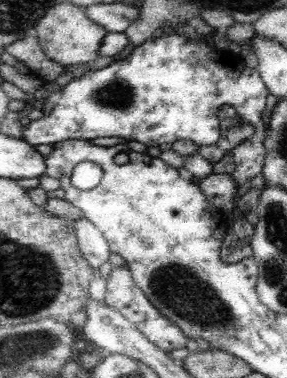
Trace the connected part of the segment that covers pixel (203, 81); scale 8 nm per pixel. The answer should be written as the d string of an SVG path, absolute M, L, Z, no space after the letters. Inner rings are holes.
M158 34L152 40L143 42L141 45L135 46L131 53L127 55L124 59L115 60L111 64L102 69L97 69L95 71L90 71L85 73L85 75L80 78L74 78L69 82L67 87L61 89L63 97L59 101L59 104L52 109L51 115L43 116L43 119L37 119L31 121L31 123L26 127L21 129L21 136L23 139L31 144L36 145L55 145L57 141L67 141L69 139L81 138L82 140L90 141L96 137L122 137L125 140L138 140L144 143L146 146L159 147L162 143L173 143L178 139L189 139L189 141L194 141L200 147L216 147L220 140L220 123L218 118L218 109L223 105L231 105L235 108L236 114L240 117L240 121L245 121L249 125L253 126L253 135L250 139L245 139L239 145L229 149L227 153L232 153L234 157L235 169L236 171L232 174L234 182L238 187L243 187L245 183L249 183L253 177L257 177L262 171L262 167L265 159L265 146L264 137L266 134L265 123L261 120L261 112L265 109L267 103L267 96L269 93L266 90L265 82L262 80L261 74L257 68L249 68L245 66L243 60L240 59L238 54L234 54L227 50L220 50L211 48L205 41L201 38L191 39L185 37L185 35L165 35Z

